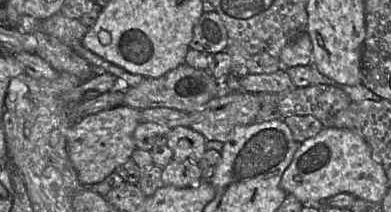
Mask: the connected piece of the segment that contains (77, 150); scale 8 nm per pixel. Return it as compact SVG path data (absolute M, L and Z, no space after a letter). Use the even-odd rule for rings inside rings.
M119 105L112 109L88 115L73 123L67 136L68 156L77 172L80 183L84 187L91 187L104 181L107 176L115 172L118 166L124 164L131 158L132 153L136 149L133 133L140 123L141 110L126 105Z

